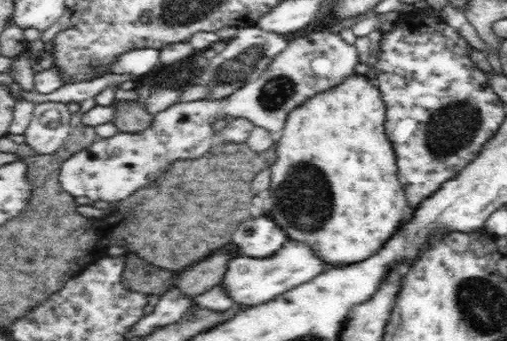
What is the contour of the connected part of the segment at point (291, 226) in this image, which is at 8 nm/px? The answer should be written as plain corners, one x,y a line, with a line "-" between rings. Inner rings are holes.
351,74
347,76
343,82
339,82
337,86
329,88
327,92
315,94
313,98
305,100
301,106
293,108
289,112
289,116
283,128
283,135
275,143
275,152
277,158
271,168
270,181
270,198
272,199
272,207
270,208
269,217
273,219
285,232
291,240
297,240
304,244
308,244
310,250
315,252
321,260
326,264
349,264
361,263
361,260
367,260
377,252
384,248
384,245
395,234
395,230
401,226
401,220
405,216
405,208
407,208
407,200
405,200
406,192
403,192
399,180
397,180
397,166
395,166
395,154
391,148
391,142
385,134
385,103
382,102
381,93
377,90
377,79
367,79
360,74

